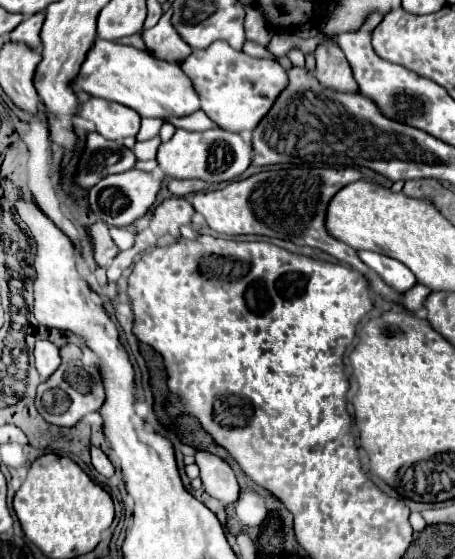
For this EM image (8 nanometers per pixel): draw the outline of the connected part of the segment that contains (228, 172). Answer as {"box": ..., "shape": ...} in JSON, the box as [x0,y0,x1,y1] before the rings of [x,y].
{"box":[156,128,252,184],"shape":[[[178,128],[168,142],[160,144],[156,160],[166,176],[180,178],[180,180],[202,178],[210,184],[222,184],[238,178],[250,166],[252,146],[246,144],[240,134],[226,132],[226,130],[190,132],[190,130]]]}

